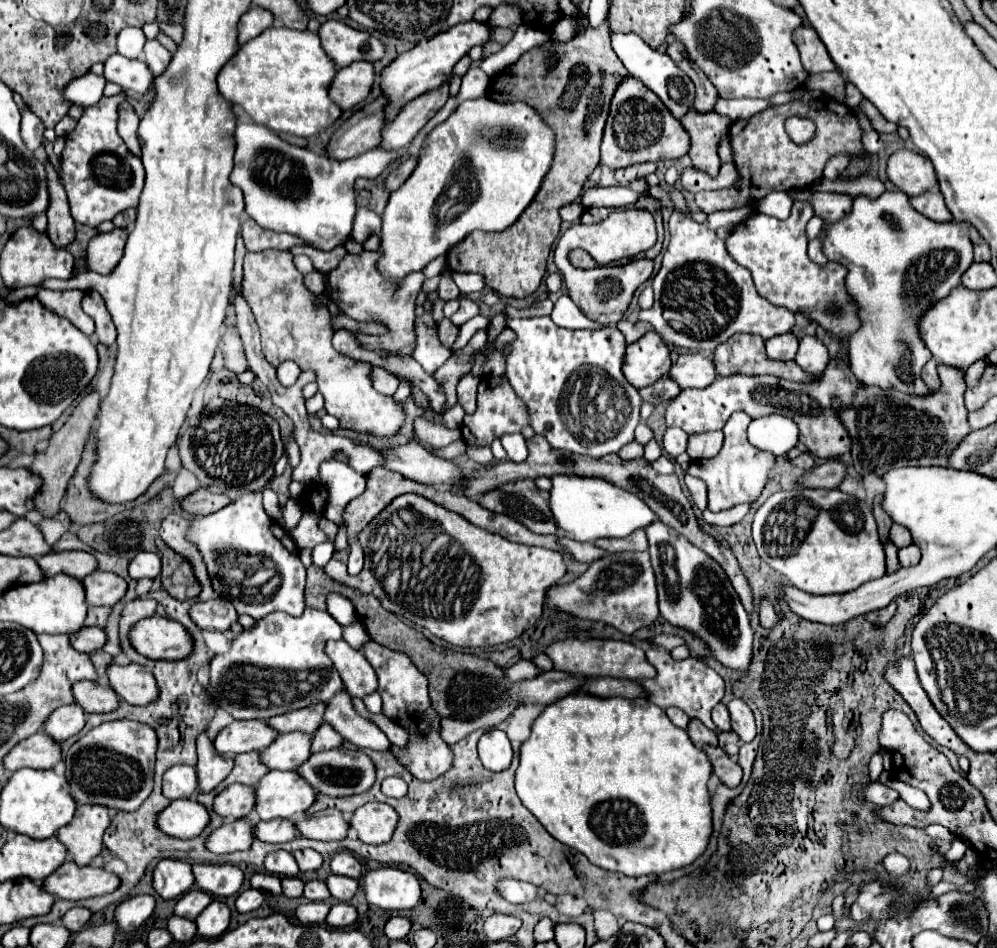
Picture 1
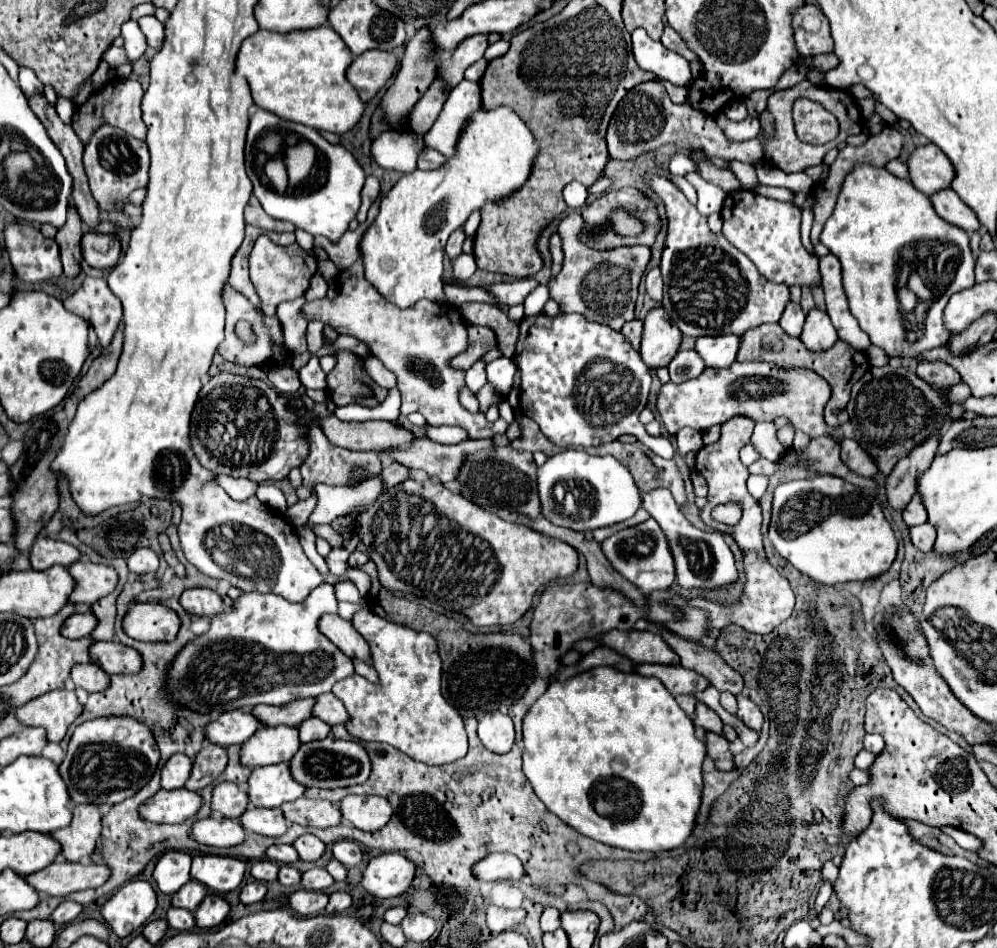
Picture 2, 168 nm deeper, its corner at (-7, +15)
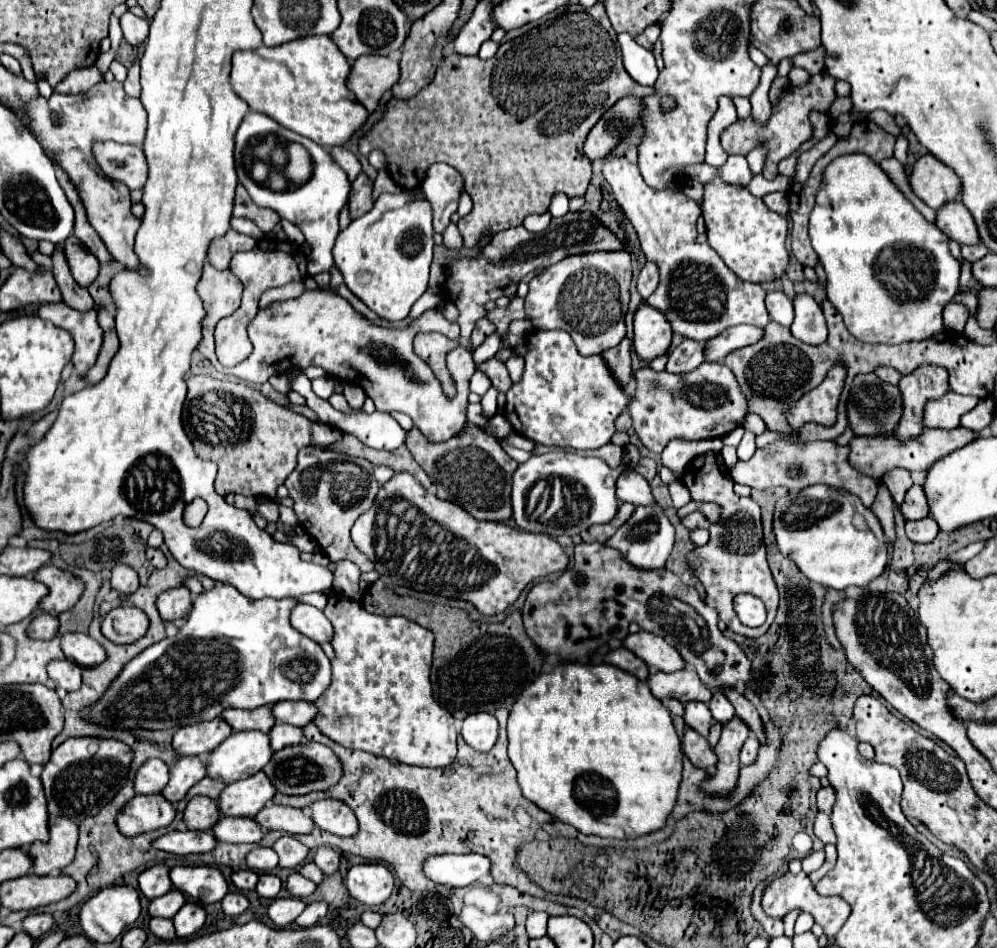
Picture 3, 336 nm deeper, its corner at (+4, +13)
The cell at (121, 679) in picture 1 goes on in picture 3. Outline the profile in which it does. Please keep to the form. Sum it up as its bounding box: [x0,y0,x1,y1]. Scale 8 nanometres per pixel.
[60,633,104,667]

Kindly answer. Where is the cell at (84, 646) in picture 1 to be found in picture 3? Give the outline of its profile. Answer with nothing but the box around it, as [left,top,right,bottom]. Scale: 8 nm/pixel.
[26,613,58,639]

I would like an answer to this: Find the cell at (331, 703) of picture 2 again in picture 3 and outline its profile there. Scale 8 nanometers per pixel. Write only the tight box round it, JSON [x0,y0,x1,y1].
[272,701,316,727]

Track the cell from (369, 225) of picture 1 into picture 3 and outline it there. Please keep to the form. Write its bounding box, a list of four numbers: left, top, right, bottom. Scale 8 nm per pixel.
[350,173,374,219]

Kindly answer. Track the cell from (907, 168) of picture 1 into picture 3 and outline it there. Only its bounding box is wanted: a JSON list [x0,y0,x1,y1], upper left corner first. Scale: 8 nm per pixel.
[910,153,962,209]

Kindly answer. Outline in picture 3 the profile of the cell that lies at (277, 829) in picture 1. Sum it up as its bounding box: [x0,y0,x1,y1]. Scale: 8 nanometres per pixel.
[212,817,262,843]

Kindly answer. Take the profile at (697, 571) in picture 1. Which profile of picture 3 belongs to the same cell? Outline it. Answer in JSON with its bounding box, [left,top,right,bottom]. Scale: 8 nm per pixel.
[616,471,654,505]

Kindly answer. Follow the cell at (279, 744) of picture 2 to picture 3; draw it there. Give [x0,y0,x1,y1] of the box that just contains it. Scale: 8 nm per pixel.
[206,731,272,783]

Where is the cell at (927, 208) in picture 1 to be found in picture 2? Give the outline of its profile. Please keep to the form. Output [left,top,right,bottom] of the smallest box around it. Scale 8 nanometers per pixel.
[931,187,981,231]

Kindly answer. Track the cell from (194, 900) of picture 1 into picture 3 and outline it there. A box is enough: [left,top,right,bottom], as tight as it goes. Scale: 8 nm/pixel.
[148,889,186,919]

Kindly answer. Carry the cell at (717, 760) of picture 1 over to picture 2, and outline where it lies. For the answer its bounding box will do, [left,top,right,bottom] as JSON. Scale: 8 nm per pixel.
[705,733,735,771]

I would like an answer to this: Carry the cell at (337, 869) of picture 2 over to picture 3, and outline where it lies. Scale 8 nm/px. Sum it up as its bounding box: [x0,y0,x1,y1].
[298,863,324,883]

